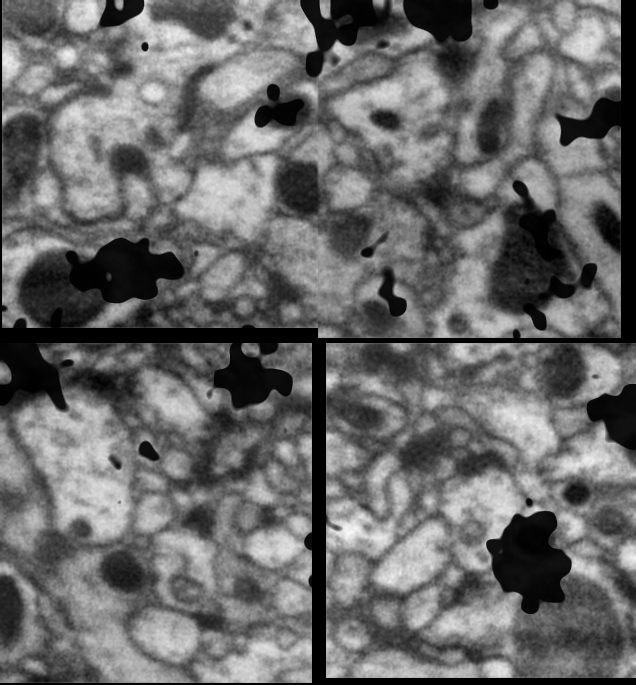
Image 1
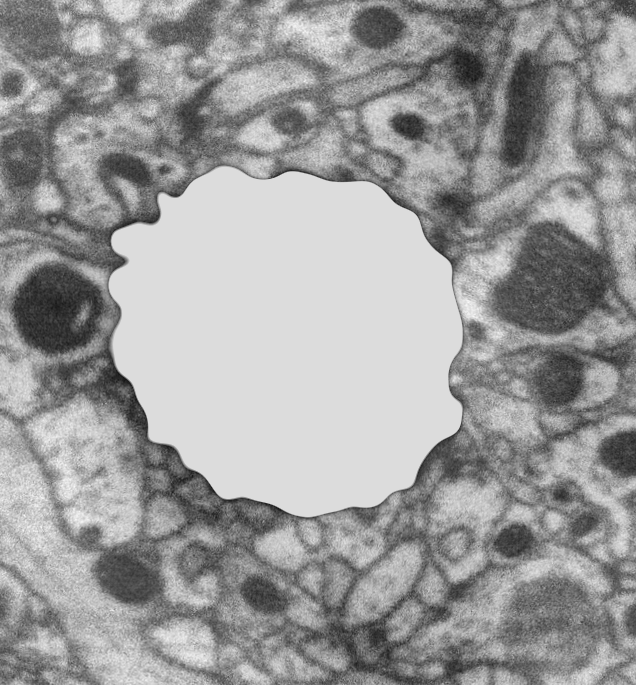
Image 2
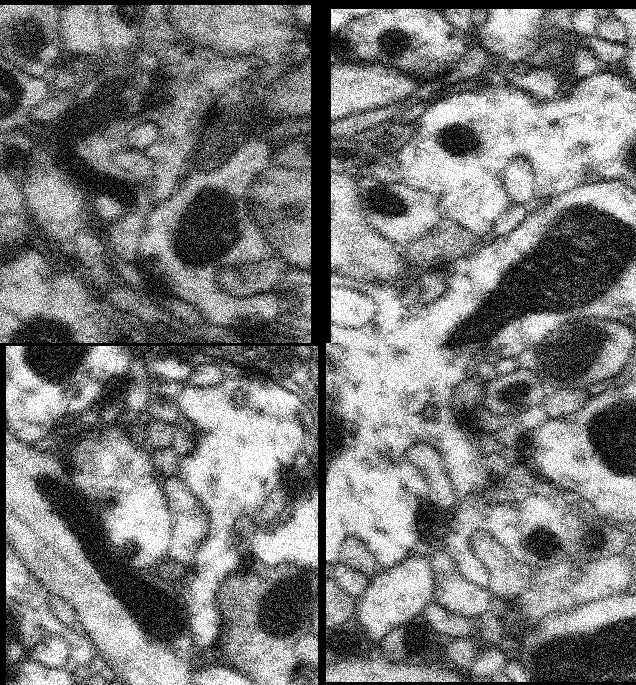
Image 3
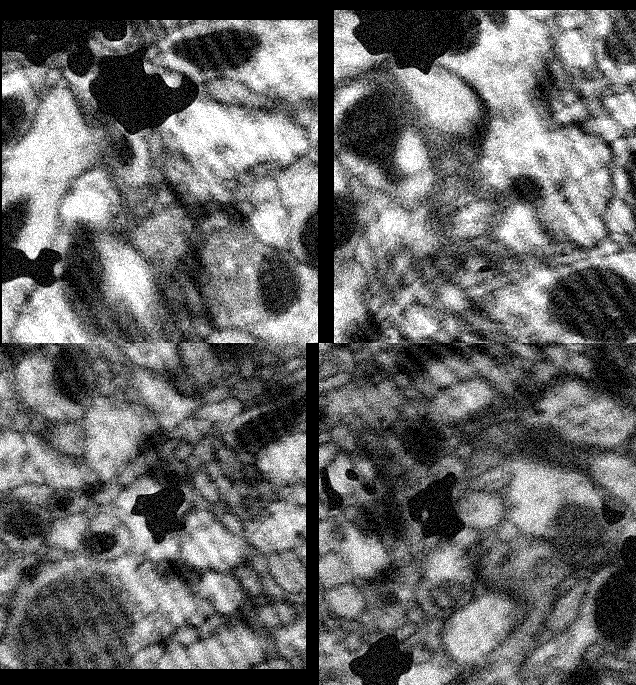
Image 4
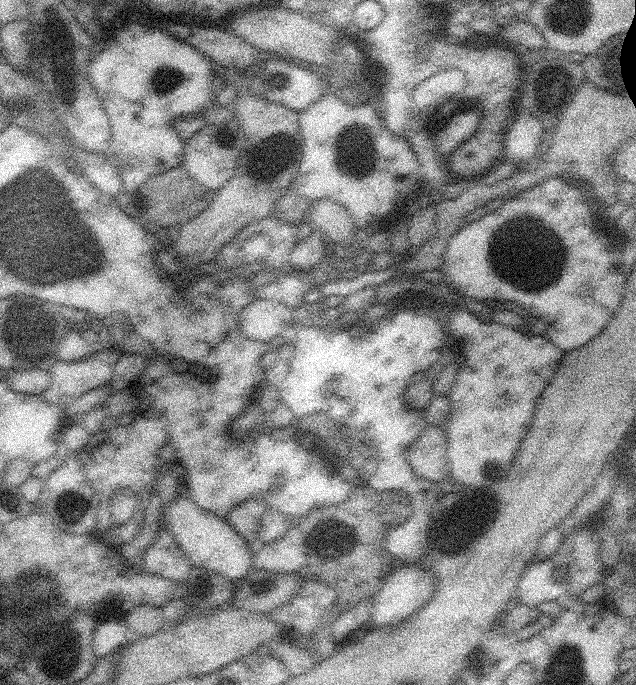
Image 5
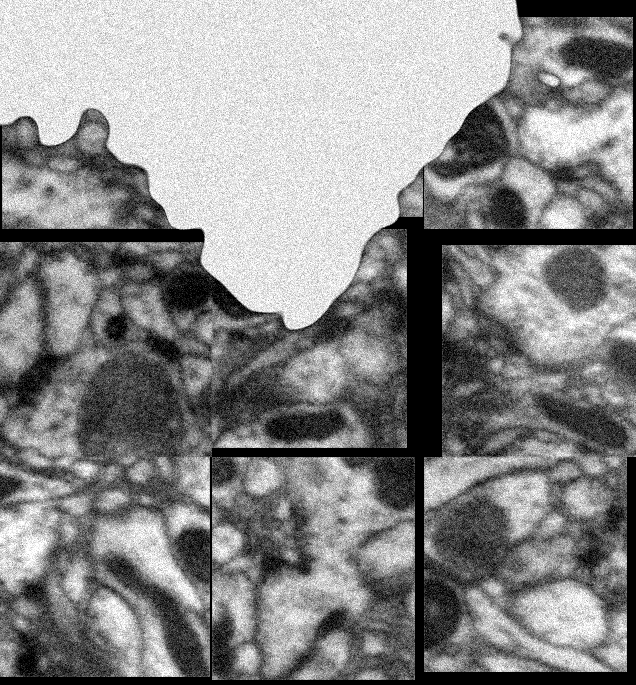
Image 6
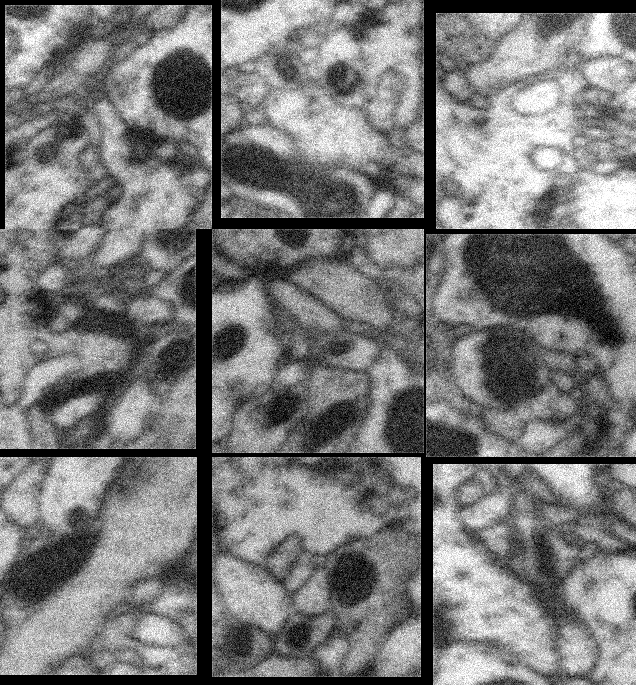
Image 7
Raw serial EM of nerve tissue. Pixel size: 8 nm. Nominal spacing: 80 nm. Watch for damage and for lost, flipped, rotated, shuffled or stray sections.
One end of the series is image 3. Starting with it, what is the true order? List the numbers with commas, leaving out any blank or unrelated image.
3, 7, 5, 2, 1, 4, 6

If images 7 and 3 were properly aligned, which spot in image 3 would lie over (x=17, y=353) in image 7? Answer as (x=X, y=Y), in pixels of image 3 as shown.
(x=165, y=138)

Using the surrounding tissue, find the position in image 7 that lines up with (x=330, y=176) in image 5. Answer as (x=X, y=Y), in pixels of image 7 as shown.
(x=388, y=442)

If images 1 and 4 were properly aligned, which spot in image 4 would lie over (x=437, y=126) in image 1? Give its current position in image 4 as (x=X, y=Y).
(x=172, y=151)

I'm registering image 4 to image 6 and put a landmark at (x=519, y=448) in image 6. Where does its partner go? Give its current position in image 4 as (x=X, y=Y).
(x=343, y=448)

